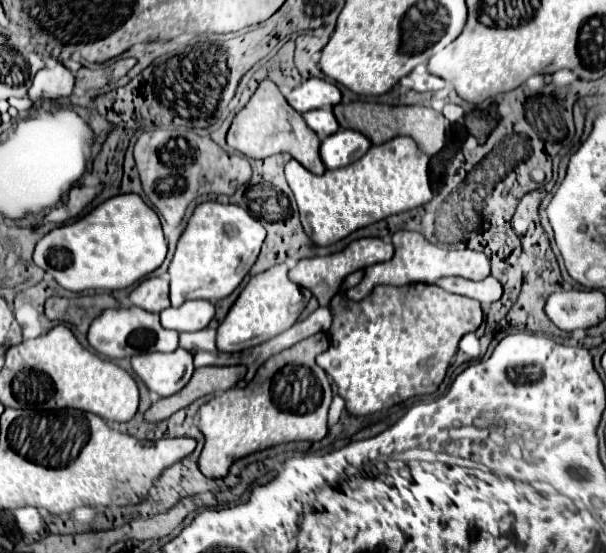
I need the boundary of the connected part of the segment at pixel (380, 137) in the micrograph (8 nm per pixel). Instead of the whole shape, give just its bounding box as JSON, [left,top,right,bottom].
[333,102,447,156]

